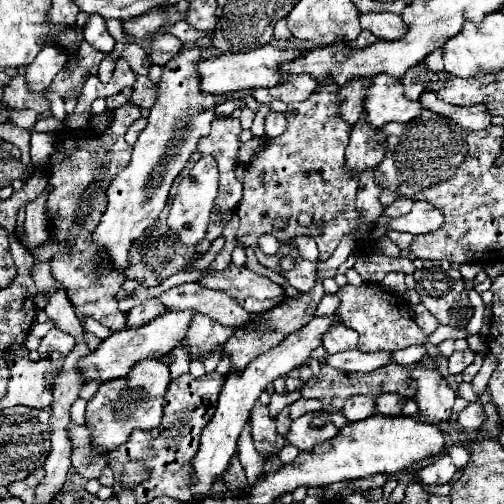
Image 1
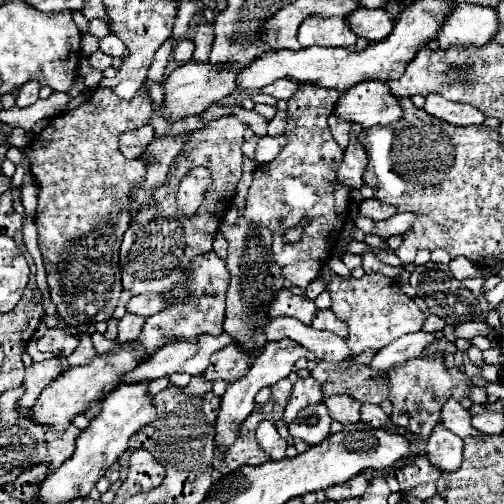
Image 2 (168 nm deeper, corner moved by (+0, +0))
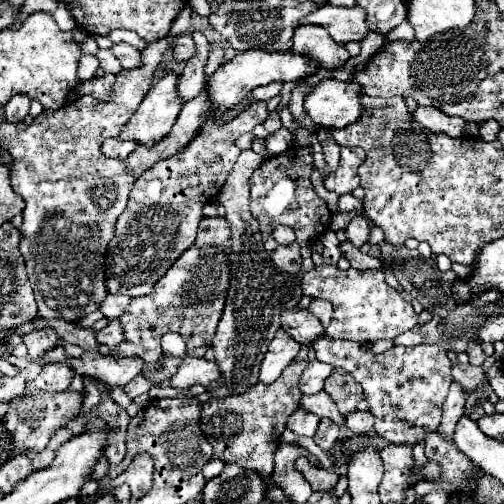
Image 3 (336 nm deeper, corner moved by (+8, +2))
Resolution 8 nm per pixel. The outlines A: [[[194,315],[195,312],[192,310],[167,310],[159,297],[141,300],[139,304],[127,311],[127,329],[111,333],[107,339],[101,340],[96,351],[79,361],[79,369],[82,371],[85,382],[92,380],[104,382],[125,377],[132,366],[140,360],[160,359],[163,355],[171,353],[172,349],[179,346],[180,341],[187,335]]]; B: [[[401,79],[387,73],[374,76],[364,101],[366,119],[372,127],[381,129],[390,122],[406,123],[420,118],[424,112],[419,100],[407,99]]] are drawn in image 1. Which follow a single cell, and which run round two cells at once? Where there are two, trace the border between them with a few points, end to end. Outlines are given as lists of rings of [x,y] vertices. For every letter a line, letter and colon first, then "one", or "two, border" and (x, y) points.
A: two, border (166, 311), (139, 326), (128, 327)
B: one

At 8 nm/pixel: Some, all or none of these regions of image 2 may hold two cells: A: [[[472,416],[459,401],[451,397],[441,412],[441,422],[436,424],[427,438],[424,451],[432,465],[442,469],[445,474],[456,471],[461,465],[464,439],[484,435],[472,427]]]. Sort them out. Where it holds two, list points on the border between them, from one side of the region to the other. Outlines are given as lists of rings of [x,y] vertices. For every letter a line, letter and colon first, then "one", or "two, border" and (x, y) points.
A: two, border (441, 421), (449, 430), (463, 440)

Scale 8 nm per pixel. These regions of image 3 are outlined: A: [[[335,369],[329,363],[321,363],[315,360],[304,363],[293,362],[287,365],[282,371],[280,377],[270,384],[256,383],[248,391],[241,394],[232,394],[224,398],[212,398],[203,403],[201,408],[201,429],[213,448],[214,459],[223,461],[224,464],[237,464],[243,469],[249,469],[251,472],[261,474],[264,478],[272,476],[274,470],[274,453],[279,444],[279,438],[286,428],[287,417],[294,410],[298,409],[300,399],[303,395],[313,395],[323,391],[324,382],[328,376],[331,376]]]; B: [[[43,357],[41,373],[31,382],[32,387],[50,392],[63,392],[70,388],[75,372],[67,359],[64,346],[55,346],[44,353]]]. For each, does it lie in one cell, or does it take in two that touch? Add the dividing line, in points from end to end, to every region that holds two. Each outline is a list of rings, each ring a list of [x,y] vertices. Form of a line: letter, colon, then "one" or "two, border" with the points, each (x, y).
A: two, border (304, 365), (298, 380), (298, 387), (302, 396)
B: two, border (44, 363), (63, 361), (71, 368)

